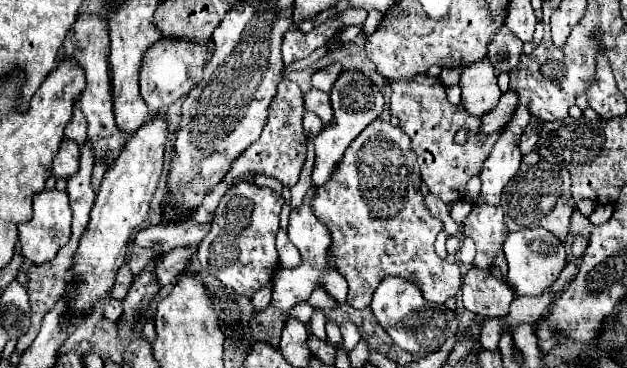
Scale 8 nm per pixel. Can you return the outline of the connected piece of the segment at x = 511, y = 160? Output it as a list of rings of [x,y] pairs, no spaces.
[[[518,107],[512,121],[506,125],[504,133],[496,141],[492,153],[484,161],[480,181],[482,181],[482,191],[480,191],[480,201],[486,205],[500,205],[502,191],[506,183],[518,173],[522,155],[518,149],[518,141],[522,135],[522,129],[528,125],[530,113],[526,107]]]

